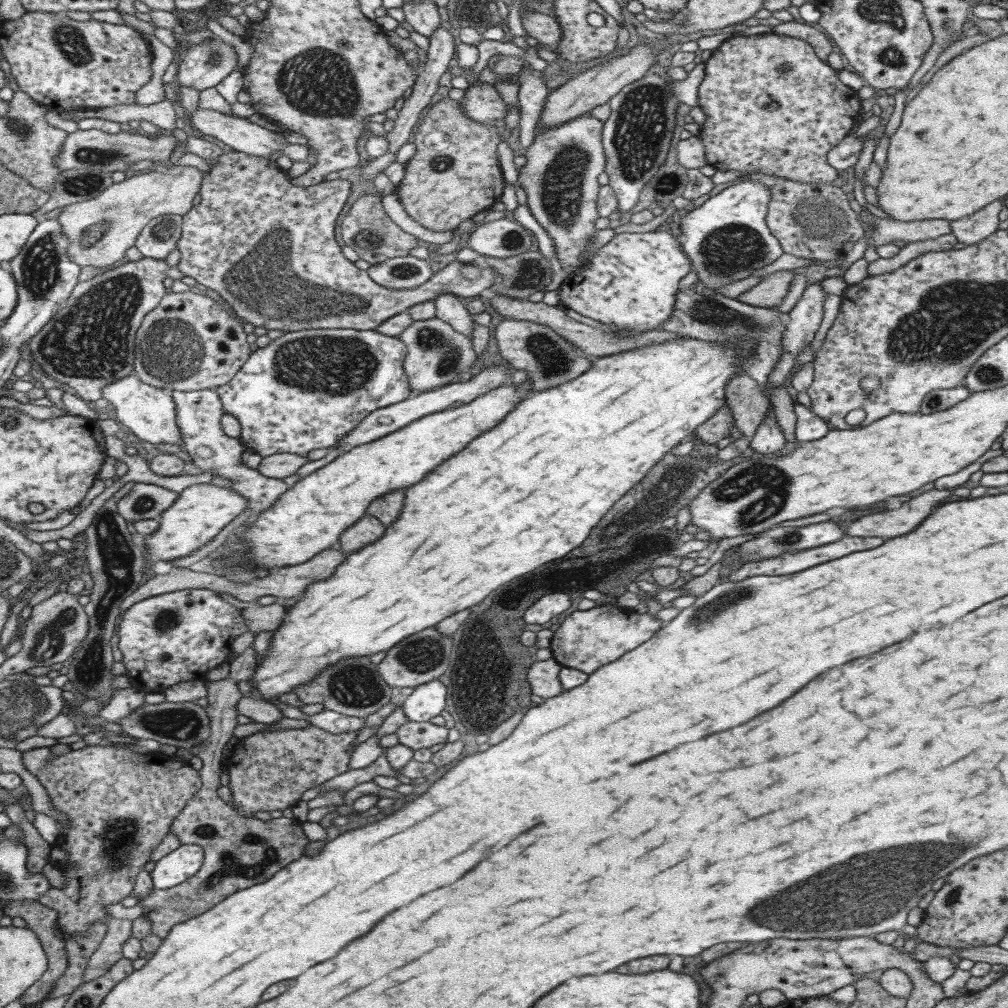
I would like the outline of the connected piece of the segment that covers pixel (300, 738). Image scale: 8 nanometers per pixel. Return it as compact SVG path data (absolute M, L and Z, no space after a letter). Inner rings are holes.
M314 725L310 727L276 729L271 731L258 731L246 738L239 739L234 756L226 762L232 793L233 808L242 817L252 817L255 812L283 811L293 807L302 794L314 786L322 785L327 780L350 770L348 764L355 748L358 731L333 734Z

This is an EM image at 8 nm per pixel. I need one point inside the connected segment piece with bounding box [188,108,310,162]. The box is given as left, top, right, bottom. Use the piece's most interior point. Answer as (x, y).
(238, 133)

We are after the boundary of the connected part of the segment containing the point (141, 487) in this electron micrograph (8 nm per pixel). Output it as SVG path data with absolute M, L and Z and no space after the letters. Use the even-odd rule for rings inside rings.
M134 483L130 492L117 502L117 509L127 521L157 519L174 504L177 495L162 486Z

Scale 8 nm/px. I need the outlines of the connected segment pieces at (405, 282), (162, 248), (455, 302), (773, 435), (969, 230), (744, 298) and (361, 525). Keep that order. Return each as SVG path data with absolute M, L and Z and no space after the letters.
M410 255L385 260L372 265L367 271L376 284L394 290L418 288L433 275L426 259L417 259Z
M174 214L154 219L142 228L135 246L144 257L165 259L177 246L182 224L183 217Z
M442 293L435 298L434 304L437 308L436 318L451 324L455 331L471 338L474 320L466 307L460 303L458 296L452 293Z
M770 400L770 406L764 420L761 420L756 432L749 441L755 452L759 452L762 455L776 454L776 452L780 452L784 448L787 440L780 428L772 400Z
M1000 199L987 204L971 216L950 221L951 233L965 245L976 244L998 229L999 214L1003 208L1003 199Z
M782 270L765 275L754 288L747 290L737 299L749 305L752 304L754 307L777 309L797 272L798 270Z
M370 514L364 515L340 535L339 542L344 552L356 552L366 544L372 544L384 534L384 524Z

